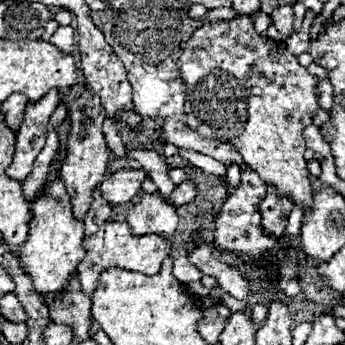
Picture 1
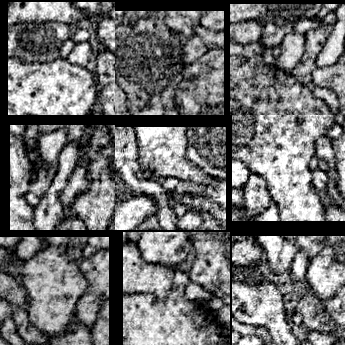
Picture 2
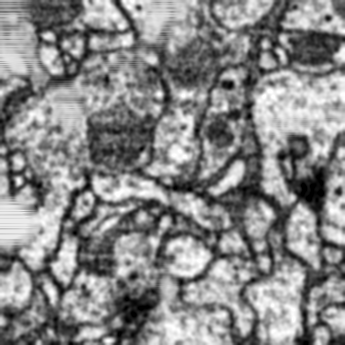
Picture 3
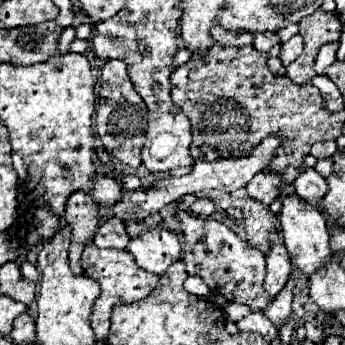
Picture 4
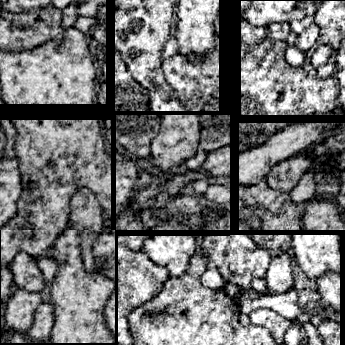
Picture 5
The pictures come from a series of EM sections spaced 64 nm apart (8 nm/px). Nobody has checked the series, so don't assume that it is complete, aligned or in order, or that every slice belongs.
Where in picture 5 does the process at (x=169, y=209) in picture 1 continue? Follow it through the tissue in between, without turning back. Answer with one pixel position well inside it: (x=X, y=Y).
(x=174, y=249)

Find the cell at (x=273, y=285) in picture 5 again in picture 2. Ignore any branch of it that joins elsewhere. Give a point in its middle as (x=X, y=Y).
(x=280, y=252)

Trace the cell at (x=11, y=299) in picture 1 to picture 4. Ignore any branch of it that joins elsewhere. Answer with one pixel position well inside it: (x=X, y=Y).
(x=24, y=331)

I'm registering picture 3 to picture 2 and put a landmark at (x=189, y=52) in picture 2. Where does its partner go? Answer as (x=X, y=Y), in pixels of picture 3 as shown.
(x=146, y=51)

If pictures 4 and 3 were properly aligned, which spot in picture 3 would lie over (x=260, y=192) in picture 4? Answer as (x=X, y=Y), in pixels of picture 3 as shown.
(x=81, y=202)

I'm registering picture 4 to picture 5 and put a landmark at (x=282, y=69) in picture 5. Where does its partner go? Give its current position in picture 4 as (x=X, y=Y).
(x=264, y=81)

